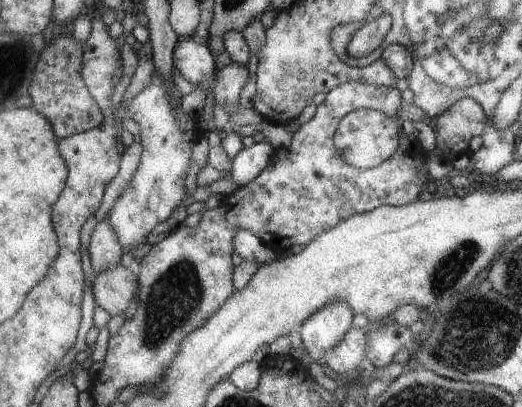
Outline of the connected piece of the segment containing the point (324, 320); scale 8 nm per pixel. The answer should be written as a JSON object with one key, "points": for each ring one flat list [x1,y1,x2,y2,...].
{"points":[[337,302,311,316,299,328,309,358,313,362,323,362,323,370,327,370,327,374,331,374,327,367,328,354,348,335,353,326,353,316,355,312,347,302]]}

